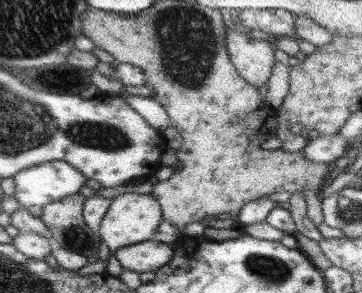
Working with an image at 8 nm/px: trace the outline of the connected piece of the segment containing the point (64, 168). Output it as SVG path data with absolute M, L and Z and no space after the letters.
M54 160L42 162L38 166L32 166L32 168L24 168L18 174L14 174L13 179L14 198L23 208L30 210L32 206L43 207L52 204L52 202L58 202L66 196L78 194L80 188L86 185L87 178L67 162Z

